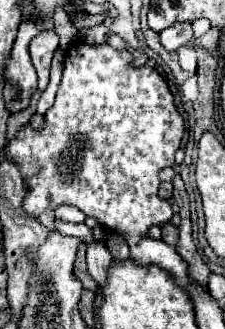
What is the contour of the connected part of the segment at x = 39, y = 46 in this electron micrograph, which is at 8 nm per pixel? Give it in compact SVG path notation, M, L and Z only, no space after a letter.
M40 31L30 41L30 57L32 65L38 73L38 91L44 91L50 81L50 61L54 51L58 49L58 35L54 31Z

